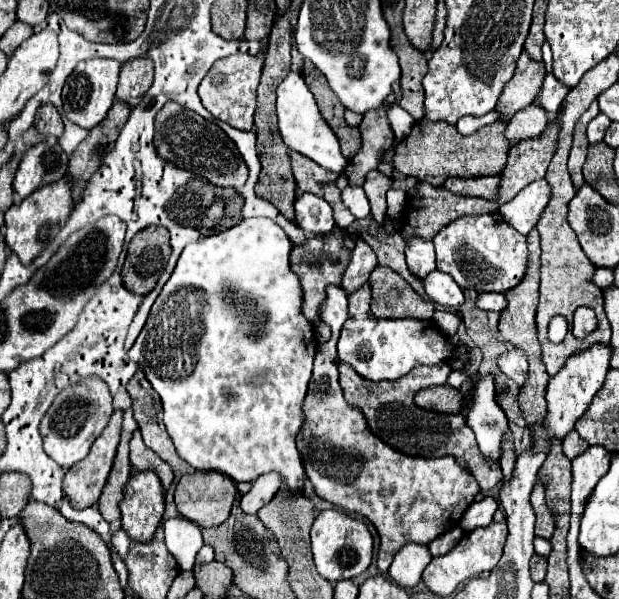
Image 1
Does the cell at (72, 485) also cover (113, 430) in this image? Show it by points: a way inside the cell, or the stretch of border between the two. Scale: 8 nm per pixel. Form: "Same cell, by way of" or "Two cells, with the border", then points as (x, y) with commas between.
Same cell, by way of (94, 457)

